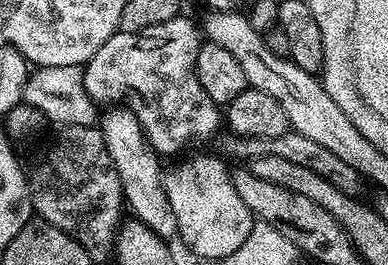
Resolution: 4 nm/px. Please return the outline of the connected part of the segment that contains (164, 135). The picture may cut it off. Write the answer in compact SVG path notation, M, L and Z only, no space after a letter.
M186 17L165 21L165 25L153 25L144 31L125 33L118 30L113 37L109 37L109 41L105 41L105 45L101 45L101 49L97 49L97 53L93 53L91 60L83 67L85 89L99 105L110 104L110 99L131 94L125 101L126 106L139 119L151 148L163 157L175 154L178 156L178 151L190 139L203 139L210 131L217 130L219 123L221 127L220 104L214 103L209 93L201 89L201 81L197 81L195 66L200 42L200 28L196 24L194 27Z

